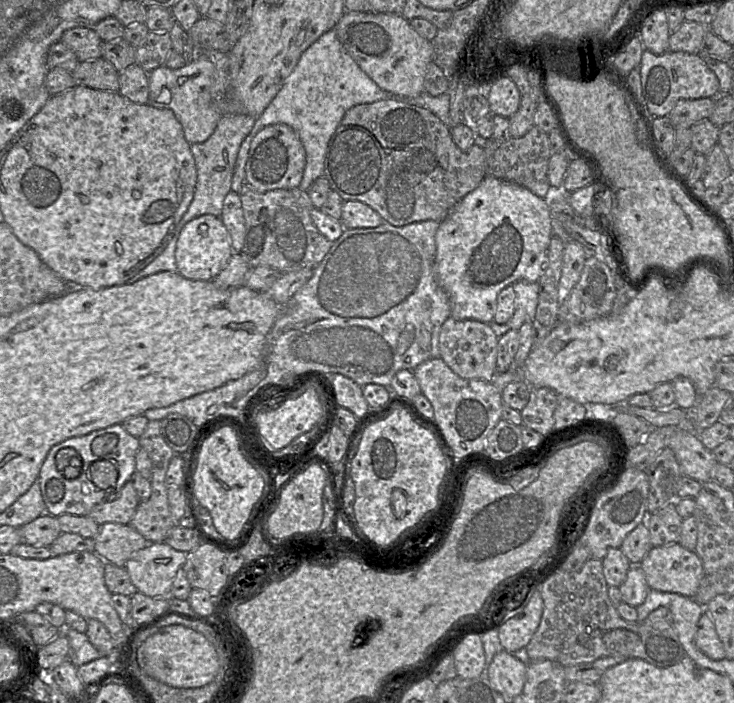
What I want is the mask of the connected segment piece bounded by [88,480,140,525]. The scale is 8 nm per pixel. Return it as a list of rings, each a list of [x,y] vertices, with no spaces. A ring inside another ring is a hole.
[[[130,480],[125,483],[117,497],[96,505],[88,516],[99,525],[104,523],[129,524],[139,504],[139,497]]]

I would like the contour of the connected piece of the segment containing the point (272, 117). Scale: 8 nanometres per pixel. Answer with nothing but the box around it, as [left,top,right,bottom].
[231,29,451,193]

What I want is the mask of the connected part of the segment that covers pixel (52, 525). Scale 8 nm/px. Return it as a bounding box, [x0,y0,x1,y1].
[19,512,62,547]

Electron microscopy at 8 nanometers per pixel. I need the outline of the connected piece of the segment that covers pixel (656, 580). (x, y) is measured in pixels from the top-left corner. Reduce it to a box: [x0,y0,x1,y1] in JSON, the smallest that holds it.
[639,544,705,598]

